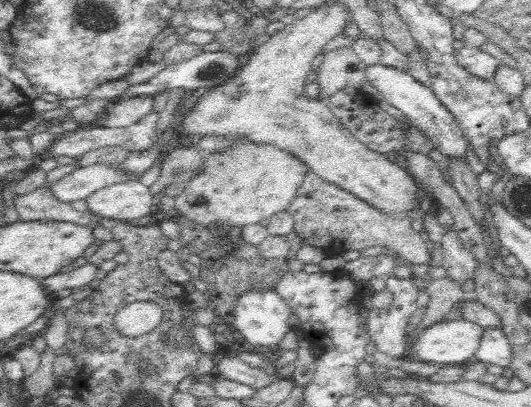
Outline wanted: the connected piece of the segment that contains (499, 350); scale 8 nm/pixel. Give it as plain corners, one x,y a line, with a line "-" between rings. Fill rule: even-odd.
483,328
483,339
474,361
510,368
513,354
508,339
501,328

